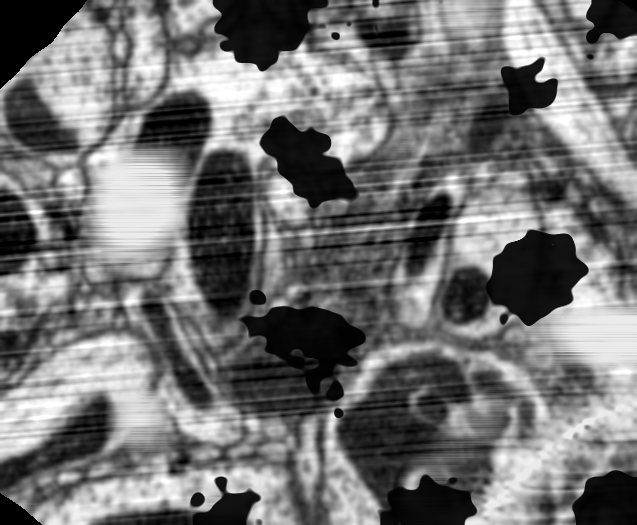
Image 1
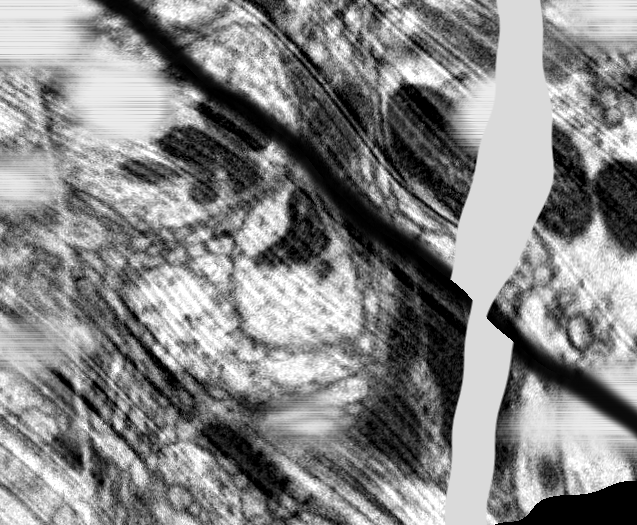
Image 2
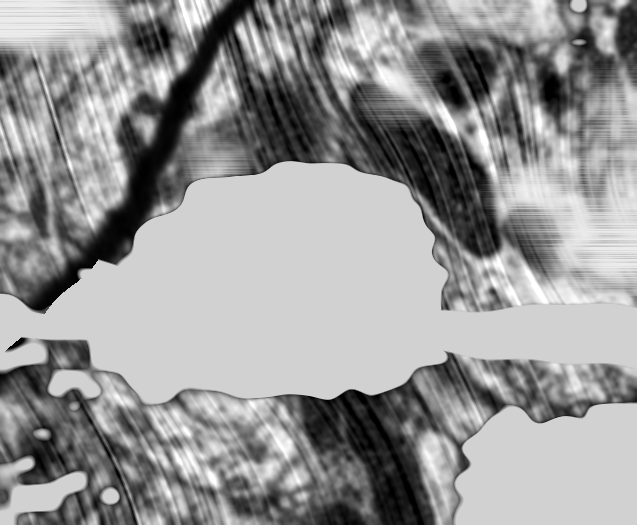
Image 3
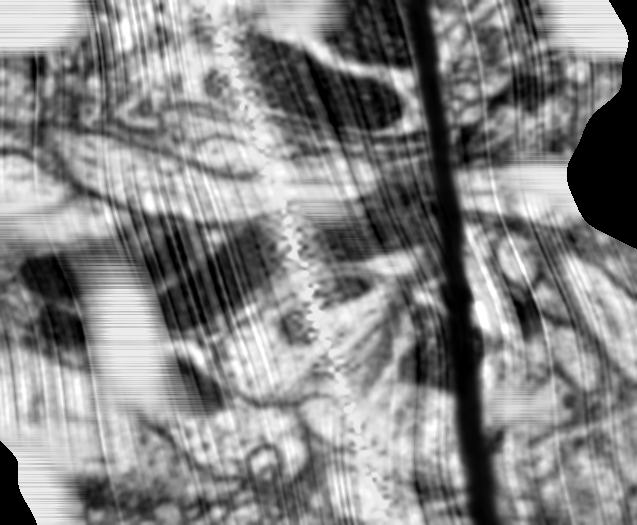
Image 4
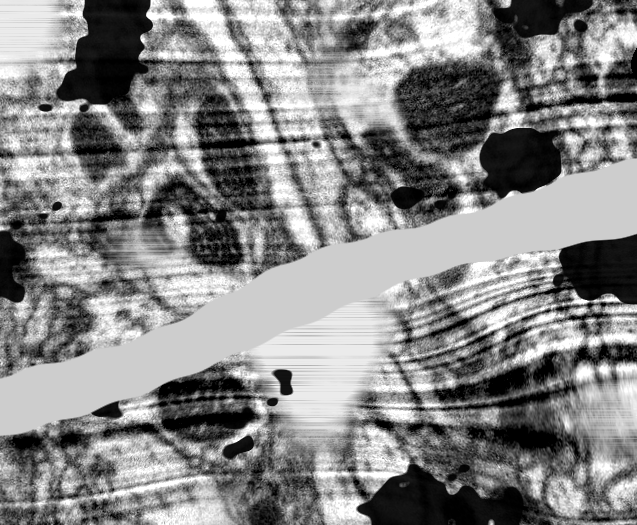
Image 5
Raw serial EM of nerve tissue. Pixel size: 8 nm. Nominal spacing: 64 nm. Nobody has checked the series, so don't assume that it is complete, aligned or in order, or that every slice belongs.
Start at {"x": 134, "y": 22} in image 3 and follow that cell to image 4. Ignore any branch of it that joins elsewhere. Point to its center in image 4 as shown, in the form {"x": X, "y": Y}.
{"x": 548, "y": 300}

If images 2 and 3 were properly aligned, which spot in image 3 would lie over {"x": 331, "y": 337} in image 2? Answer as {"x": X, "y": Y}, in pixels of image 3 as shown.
{"x": 259, "y": 427}

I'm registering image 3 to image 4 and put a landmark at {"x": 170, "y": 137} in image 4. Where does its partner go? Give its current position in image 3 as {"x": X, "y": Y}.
{"x": 452, "y": 299}

